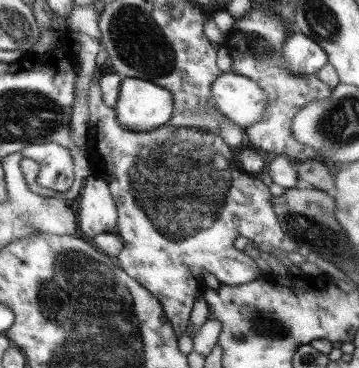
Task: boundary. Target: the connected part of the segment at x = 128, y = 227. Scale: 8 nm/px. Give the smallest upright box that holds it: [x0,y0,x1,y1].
[86,75,297,338]

